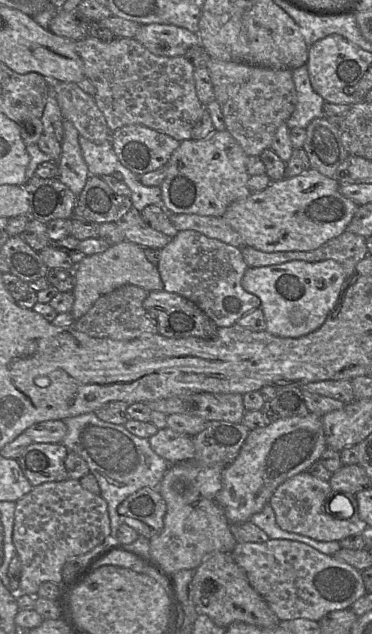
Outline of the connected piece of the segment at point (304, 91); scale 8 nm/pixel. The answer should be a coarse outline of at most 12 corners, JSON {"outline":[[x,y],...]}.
{"outline":[[307,64],[292,70],[297,102],[286,125],[305,129],[324,116]]}

